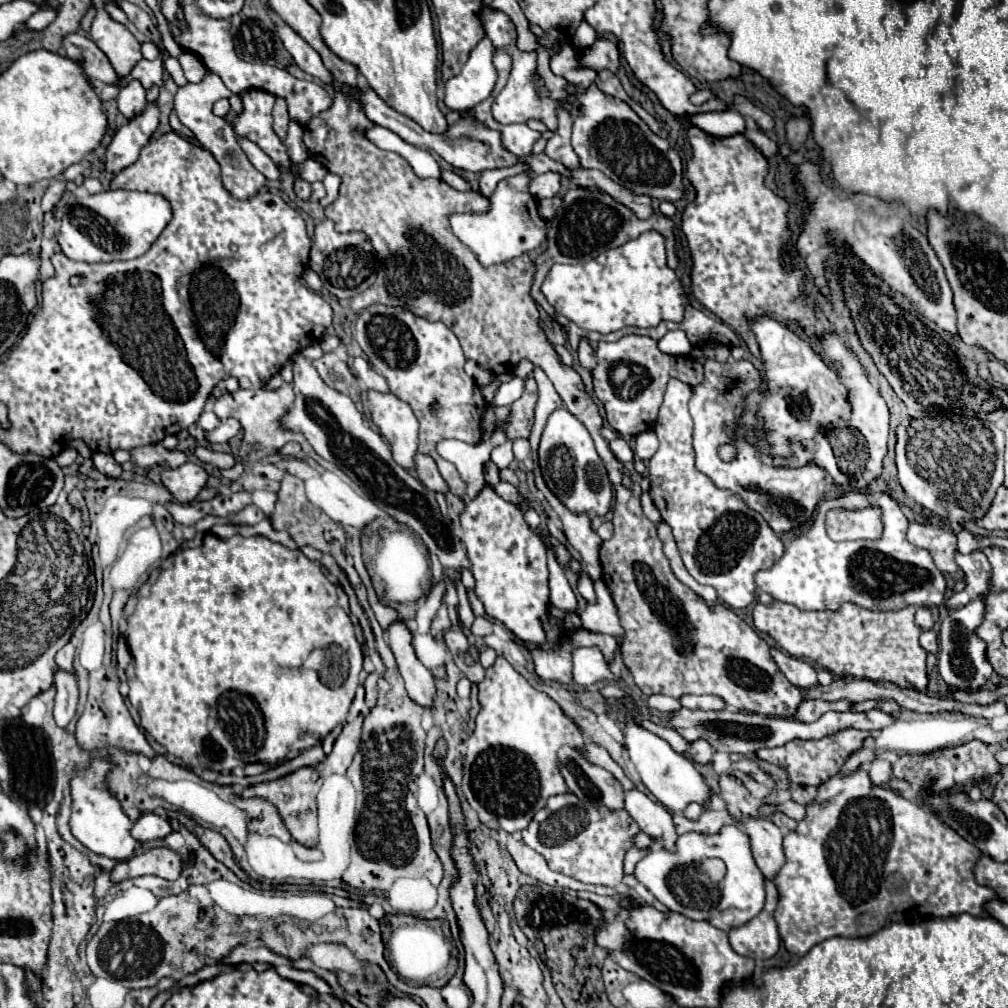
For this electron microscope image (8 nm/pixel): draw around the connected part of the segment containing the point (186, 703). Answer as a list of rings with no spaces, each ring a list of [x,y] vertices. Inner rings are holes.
[[[206,534],[202,546],[198,548],[186,548],[180,550],[174,556],[172,568],[166,568],[158,574],[156,584],[152,586],[150,596],[140,598],[136,604],[134,614],[128,618],[128,630],[124,632],[128,648],[132,652],[134,664],[126,670],[128,674],[128,686],[130,686],[130,700],[138,698],[138,712],[142,718],[142,728],[148,730],[156,742],[166,746],[166,750],[174,756],[180,756],[190,766],[208,766],[216,772],[230,772],[236,766],[246,766],[252,762],[266,762],[276,764],[276,760],[286,758],[290,752],[290,744],[300,734],[312,734],[318,738],[324,738],[332,732],[332,728],[346,720],[350,702],[354,698],[354,692],[358,688],[358,674],[362,670],[362,646],[356,640],[354,626],[350,622],[350,616],[338,606],[336,602],[336,586],[324,576],[322,566],[318,562],[310,562],[302,550],[290,550],[278,542],[272,542],[264,536],[240,536],[234,534],[232,538],[224,540],[214,534]],[[236,590],[242,590],[242,596],[236,596]],[[316,650],[330,650],[330,684],[322,682],[316,668],[308,668],[306,660]]]

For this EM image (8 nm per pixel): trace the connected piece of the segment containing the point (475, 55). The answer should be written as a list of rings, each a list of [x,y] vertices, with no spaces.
[[[484,38],[470,54],[462,72],[444,84],[444,104],[456,112],[468,112],[494,90],[498,72],[492,64],[492,42]]]

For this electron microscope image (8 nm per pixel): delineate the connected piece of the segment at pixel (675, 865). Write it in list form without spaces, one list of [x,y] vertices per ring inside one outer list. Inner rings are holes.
[[[736,824],[724,826],[716,834],[688,832],[678,836],[676,848],[666,850],[656,846],[636,864],[634,876],[642,882],[668,910],[680,912],[690,920],[706,920],[720,930],[730,930],[746,924],[764,908],[764,876],[758,870],[748,838]],[[704,858],[720,858],[726,864],[726,876],[714,884],[700,868]]]

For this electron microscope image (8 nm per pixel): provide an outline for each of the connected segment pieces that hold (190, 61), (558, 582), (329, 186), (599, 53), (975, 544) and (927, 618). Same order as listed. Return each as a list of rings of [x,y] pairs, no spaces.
[[[192,52],[180,54],[179,63],[188,82],[200,82],[208,71],[200,58]]]
[[[552,548],[548,550],[548,570],[550,570],[550,604],[562,612],[574,612],[578,608],[576,594],[570,588],[566,574],[558,564]]]
[[[328,174],[322,182],[324,182],[324,188],[326,188],[326,196],[320,200],[320,204],[328,206],[328,204],[332,204],[338,198],[338,190],[340,190],[342,178],[338,174]]]
[[[596,38],[596,42],[588,48],[584,48],[578,54],[578,66],[580,68],[592,68],[596,72],[608,68],[614,74],[618,74],[618,66],[620,66],[620,50],[618,44],[608,40],[608,38]]]
[[[960,532],[958,534],[958,550],[962,554],[968,554],[968,552],[978,550],[978,548],[986,548],[986,546],[992,546],[992,540],[988,536],[978,536],[972,532]]]
[[[918,606],[916,608],[916,624],[922,630],[930,630],[938,620],[938,606]]]

